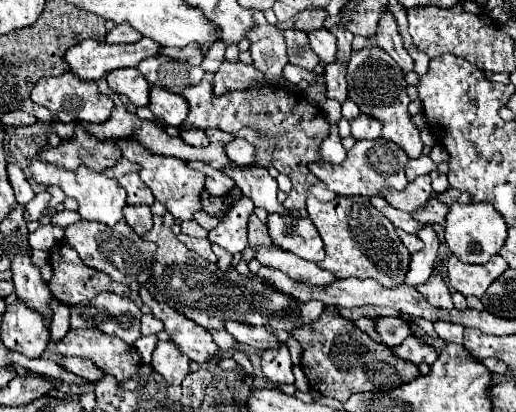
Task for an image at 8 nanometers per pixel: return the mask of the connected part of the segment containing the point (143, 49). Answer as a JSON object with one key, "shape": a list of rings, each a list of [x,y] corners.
{"shape":[[[146,37],[130,45],[82,41],[80,45],[72,47],[72,51],[68,51],[66,61],[70,63],[72,73],[80,75],[82,79],[98,81],[100,77],[106,77],[114,69],[138,67],[138,63],[142,63],[146,57],[158,57],[160,49],[162,45]]]}

